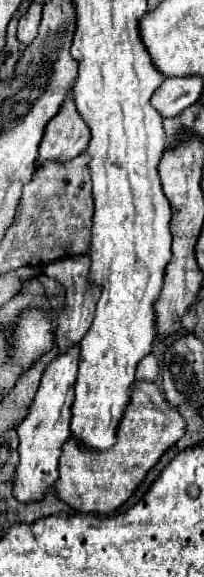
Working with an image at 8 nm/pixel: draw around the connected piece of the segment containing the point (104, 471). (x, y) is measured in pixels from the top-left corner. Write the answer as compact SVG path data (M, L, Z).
M135 382L131 386L131 400L117 426L117 442L109 450L91 450L75 442L73 436L63 444L59 456L59 478L53 484L57 498L83 514L113 512L133 494L149 468L157 464L161 454L173 446L183 432L183 418L163 398L163 392L159 392L153 382Z

